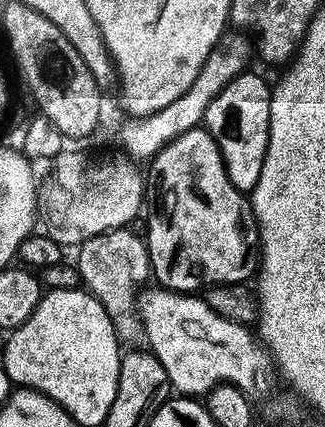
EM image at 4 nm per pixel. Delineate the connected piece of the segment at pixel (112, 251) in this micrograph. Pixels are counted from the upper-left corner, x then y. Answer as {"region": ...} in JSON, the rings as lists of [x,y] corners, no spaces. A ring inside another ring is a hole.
{"region":[[[121,227],[97,233],[77,247],[79,252],[77,266],[82,286],[111,314],[115,336],[123,345],[135,345],[138,344],[135,343],[138,339],[140,341],[144,338],[143,323],[137,310],[137,296],[144,284],[152,278],[151,262],[144,236],[134,235],[131,231],[133,230]]]}

